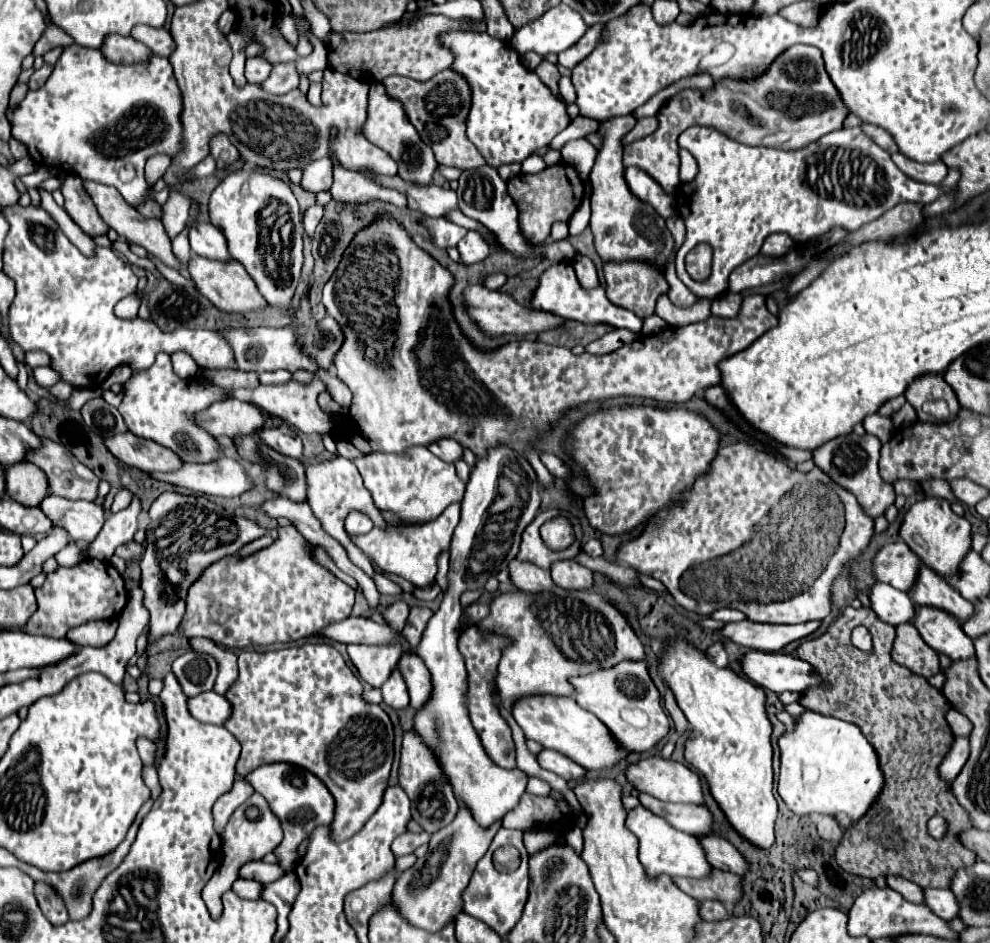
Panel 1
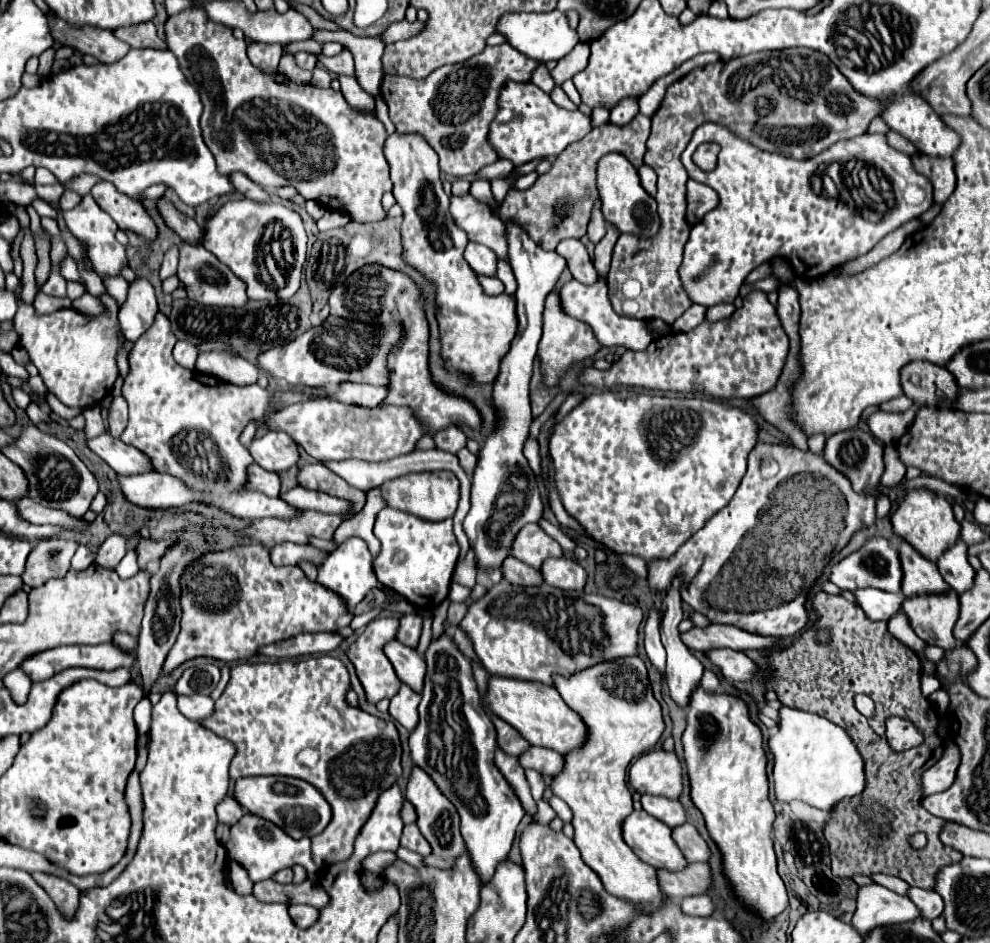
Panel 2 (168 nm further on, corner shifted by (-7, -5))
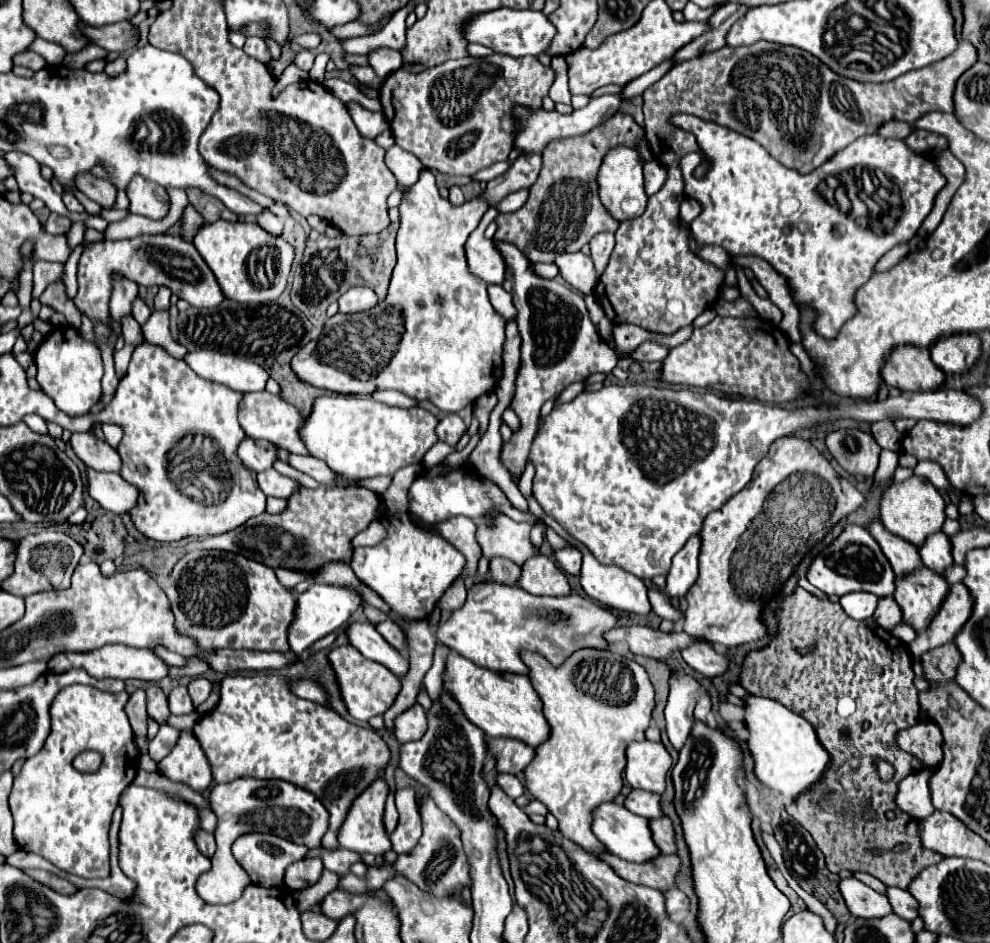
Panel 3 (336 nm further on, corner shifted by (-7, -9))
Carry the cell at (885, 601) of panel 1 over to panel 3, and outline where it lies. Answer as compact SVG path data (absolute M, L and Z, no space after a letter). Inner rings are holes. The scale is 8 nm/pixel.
M850 592L850 594L840 596L838 602L850 618L866 620L874 614L874 606L876 606L878 598L874 598L874 594L866 594L866 592Z

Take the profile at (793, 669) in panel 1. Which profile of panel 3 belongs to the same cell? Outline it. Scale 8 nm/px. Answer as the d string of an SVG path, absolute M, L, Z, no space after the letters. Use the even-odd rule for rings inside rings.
M692 642L688 648L682 648L680 650L680 656L682 660L694 668L696 672L712 678L712 676L718 676L718 674L724 674L728 670L728 660L726 656L718 654L710 644L706 642Z

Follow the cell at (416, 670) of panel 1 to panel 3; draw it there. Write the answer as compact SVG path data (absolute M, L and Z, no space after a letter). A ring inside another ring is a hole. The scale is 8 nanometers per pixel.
M350 622L344 630L348 642L360 650L360 654L368 660L380 662L390 668L396 676L404 676L408 672L408 658L396 652L374 628L370 622Z

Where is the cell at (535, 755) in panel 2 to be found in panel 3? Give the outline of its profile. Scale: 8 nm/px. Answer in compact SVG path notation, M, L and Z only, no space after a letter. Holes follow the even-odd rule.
M486 738L488 752L496 760L496 770L522 776L522 770L530 758L534 758L534 748L512 738Z

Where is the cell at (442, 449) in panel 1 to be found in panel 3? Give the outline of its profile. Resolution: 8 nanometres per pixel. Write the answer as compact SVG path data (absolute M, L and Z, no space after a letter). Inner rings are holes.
M456 414L444 416L444 418L438 422L438 428L436 428L438 438L440 438L442 442L450 444L450 446L456 446L456 442L458 442L460 436L464 434L464 430L466 430L466 424L464 424L462 418L456 416Z

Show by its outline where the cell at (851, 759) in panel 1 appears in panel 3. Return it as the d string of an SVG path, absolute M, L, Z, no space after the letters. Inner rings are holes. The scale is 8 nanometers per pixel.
M746 696L744 710L744 724L748 730L746 746L754 758L754 774L764 786L794 800L802 790L818 782L828 766L828 754L818 744L812 724L780 702L762 696Z

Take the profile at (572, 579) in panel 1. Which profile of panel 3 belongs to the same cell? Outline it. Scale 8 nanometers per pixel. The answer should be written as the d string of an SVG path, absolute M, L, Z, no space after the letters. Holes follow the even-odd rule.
M536 554L522 564L522 574L518 578L518 586L528 590L530 594L546 594L546 596L566 596L570 594L570 584L566 574L554 566L552 558Z

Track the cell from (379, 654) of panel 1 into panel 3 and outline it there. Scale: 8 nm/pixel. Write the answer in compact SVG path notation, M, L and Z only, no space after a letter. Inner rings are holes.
M350 644L340 646L340 648L332 648L328 652L328 662L336 674L340 694L342 694L342 700L346 704L348 714L360 722L366 722L372 716L384 714L392 706L392 702L396 700L396 696L400 692L400 678L398 676L394 676L384 664L376 664L376 662L362 658L362 654L358 654L358 650L354 650Z

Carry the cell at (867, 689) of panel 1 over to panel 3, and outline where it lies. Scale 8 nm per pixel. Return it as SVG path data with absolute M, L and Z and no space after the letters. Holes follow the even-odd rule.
M796 588L790 596L784 596L776 608L778 632L764 650L752 650L746 654L742 672L740 672L740 686L754 696L766 696L778 700L798 716L806 718L818 736L818 742L826 748L830 756L830 764L824 776L804 790L792 804L786 806L786 812L802 824L814 838L818 850L826 858L826 866L830 872L838 874L840 870L850 872L868 872L876 876L886 886L906 888L912 878L930 866L932 862L940 862L942 856L934 852L922 850L918 842L918 820L902 814L894 806L894 790L898 790L898 782L920 770L920 762L900 750L896 746L896 734L904 728L914 726L914 720L920 716L918 706L918 690L912 682L912 660L906 650L906 644L900 642L890 632L882 630L874 618L870 620L854 620L846 616L838 602L818 600L810 592ZM796 648L808 648L808 654L798 654ZM862 722L870 722L870 728L864 730ZM880 758L894 766L894 778L890 782L882 782L872 760ZM906 844L902 852L894 852L894 846ZM872 850L880 850L872 854Z

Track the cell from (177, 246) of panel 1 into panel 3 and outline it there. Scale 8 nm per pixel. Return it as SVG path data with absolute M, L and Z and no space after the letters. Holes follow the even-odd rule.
M152 314L150 320L142 326L144 332L144 340L150 344L160 344L160 348L164 348L168 354L172 354L174 358L184 358L186 348L180 346L178 342L172 340L170 336L170 320L168 314Z

